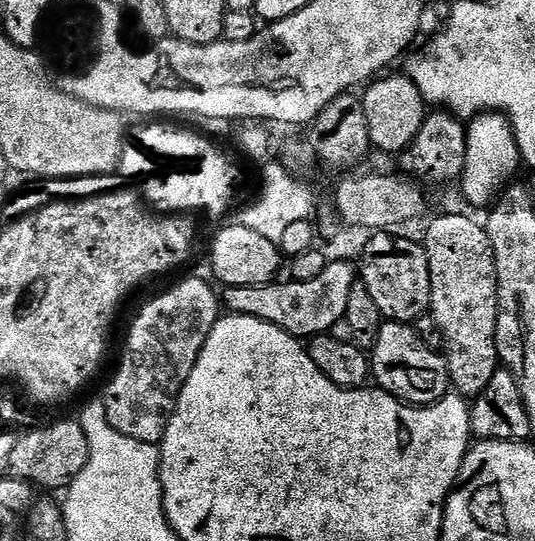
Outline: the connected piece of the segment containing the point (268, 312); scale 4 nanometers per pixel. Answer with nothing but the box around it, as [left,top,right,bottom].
[223,260,359,341]

